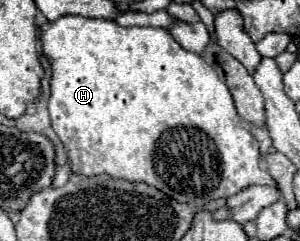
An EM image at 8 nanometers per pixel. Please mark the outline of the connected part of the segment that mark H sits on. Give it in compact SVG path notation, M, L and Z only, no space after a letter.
M84 16L44 22L44 24L38 26L38 30L40 30L42 52L50 60L50 68L52 68L52 78L50 78L50 90L52 90L52 94L50 94L50 118L52 118L52 128L54 128L54 132L60 136L60 140L66 146L66 152L70 156L70 164L72 164L72 172L74 174L84 174L84 176L108 174L108 176L130 180L130 182L146 182L146 184L162 190L170 198L190 204L192 208L204 208L212 200L230 198L230 196L234 196L236 192L244 190L250 184L276 184L274 178L268 172L260 170L260 164L258 164L260 162L258 142L242 126L242 122L240 122L240 118L236 114L236 106L234 106L234 100L232 100L232 94L230 94L228 86L218 78L218 74L204 62L204 58L200 54L184 50L170 36L168 30L150 28L150 26L128 26L128 28L124 28L124 26L116 24L114 20L84 18Z

